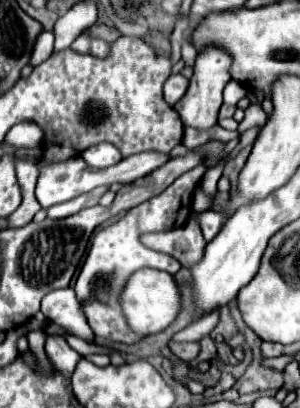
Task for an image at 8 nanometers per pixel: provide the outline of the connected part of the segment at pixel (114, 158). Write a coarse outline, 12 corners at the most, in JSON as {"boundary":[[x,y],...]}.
{"boundary":[[108,142],[84,150],[82,158],[94,168],[108,168],[122,160]]}

